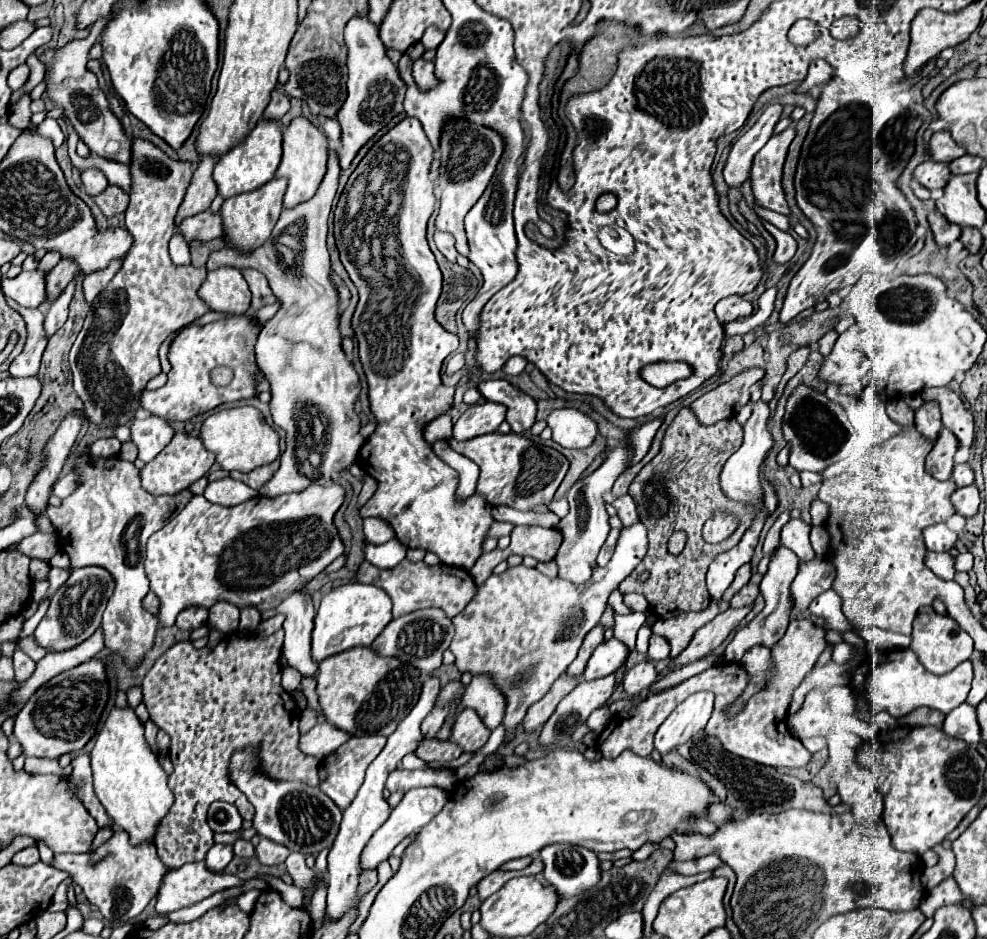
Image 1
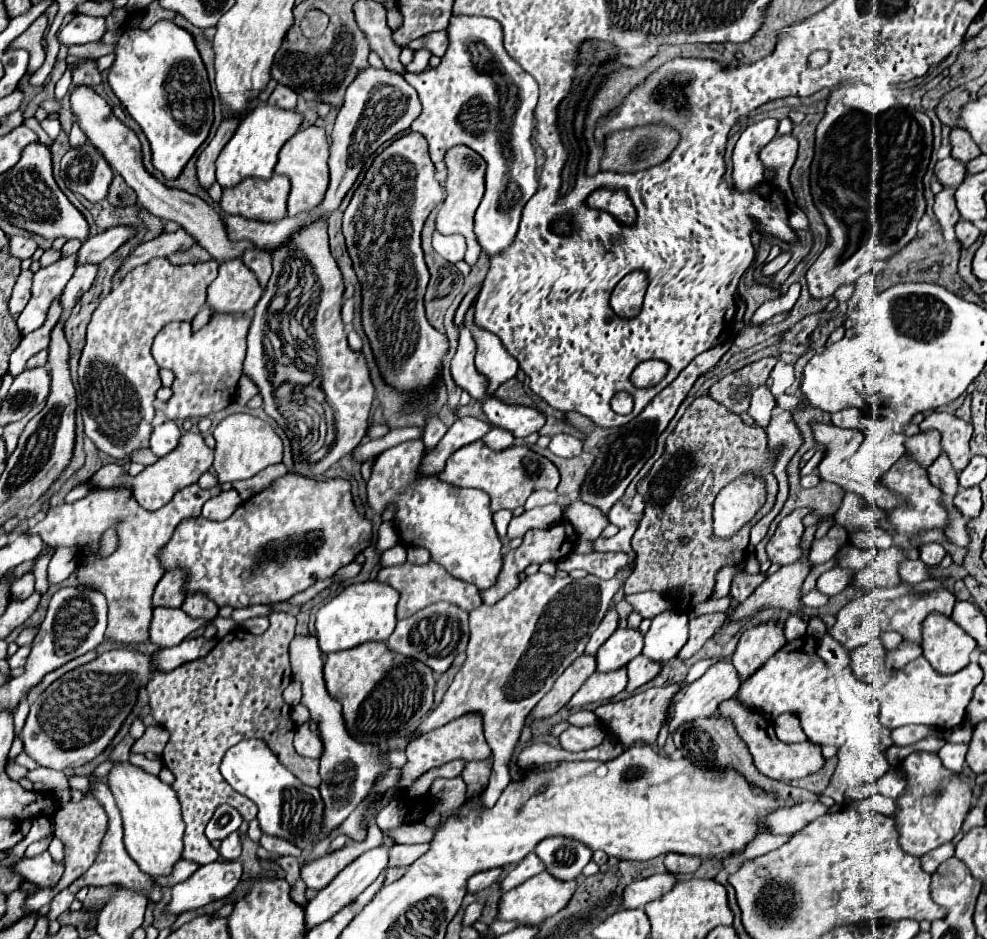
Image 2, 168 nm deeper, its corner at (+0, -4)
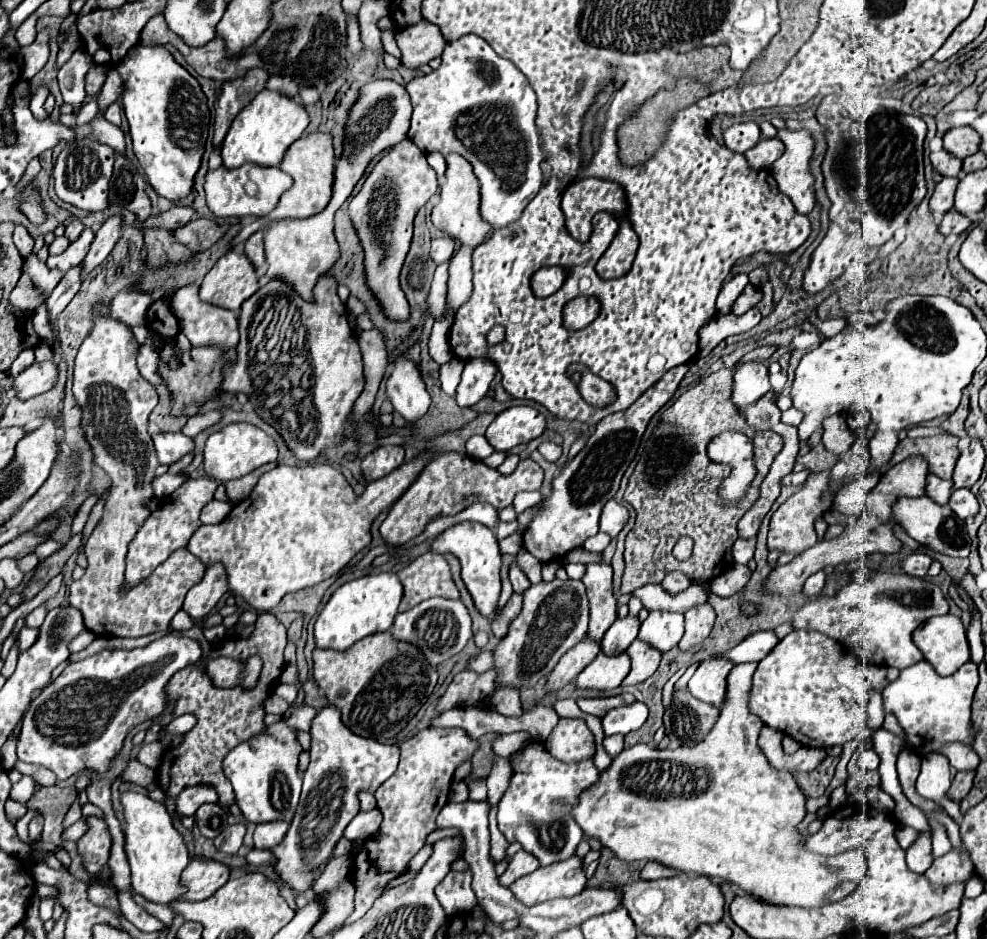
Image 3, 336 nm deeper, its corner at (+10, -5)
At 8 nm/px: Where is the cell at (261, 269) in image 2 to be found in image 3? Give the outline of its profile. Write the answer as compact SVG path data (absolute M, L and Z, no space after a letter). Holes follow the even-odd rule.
M257 231L245 241L245 255L251 259L255 267L261 267L265 263L265 249L263 249L263 233Z

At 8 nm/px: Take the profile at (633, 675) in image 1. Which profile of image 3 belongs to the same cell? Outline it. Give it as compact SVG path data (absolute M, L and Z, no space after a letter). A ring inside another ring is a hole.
M635 639L629 645L627 653L631 657L631 671L621 683L623 687L643 683L647 677L651 677L657 671L659 661L661 661L661 653L655 647L651 647L649 643L645 643L641 639Z

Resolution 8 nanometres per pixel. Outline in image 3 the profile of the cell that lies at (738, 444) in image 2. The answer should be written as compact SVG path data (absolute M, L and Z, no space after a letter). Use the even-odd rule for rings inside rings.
M721 369L681 393L681 397L663 411L659 425L647 439L645 451L625 489L625 501L633 505L637 519L625 541L627 567L621 593L633 593L647 583L661 583L663 577L675 569L683 571L689 579L713 581L721 575L723 565L729 561L727 551L731 551L739 537L737 523L745 509L749 509L749 505L757 499L757 487L769 473L775 455L783 449L781 435L749 427L739 409L735 409L731 401L731 375L731 369ZM727 429L737 429L751 439L757 469L749 485L749 495L731 505L719 501L719 481L729 477L731 467L713 463L707 457L707 445L713 435ZM683 535L693 539L693 553L687 563L679 563L673 557L673 547Z

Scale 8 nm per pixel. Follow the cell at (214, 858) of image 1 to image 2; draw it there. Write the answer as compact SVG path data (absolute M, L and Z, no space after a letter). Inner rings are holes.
M233 832L231 836L227 836L227 838L221 842L219 858L225 860L225 862L231 862L231 860L237 860L239 854L241 854L241 840L239 840L239 834Z

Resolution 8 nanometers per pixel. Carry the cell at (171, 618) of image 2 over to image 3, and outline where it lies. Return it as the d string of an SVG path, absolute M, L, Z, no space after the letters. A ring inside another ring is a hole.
M181 609L181 611L173 617L171 627L173 627L175 631L187 631L187 629L191 629L191 627L193 627L193 621L191 621L191 617Z

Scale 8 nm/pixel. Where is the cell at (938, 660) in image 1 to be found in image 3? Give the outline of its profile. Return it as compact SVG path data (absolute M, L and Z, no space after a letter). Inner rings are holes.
M955 615L925 621L915 629L913 641L939 675L953 675L971 659L965 627Z

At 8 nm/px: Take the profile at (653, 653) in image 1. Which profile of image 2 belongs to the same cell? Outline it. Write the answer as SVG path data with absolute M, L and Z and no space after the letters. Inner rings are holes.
M661 612L653 618L649 632L645 634L643 656L655 662L669 662L679 648L687 642L687 614Z

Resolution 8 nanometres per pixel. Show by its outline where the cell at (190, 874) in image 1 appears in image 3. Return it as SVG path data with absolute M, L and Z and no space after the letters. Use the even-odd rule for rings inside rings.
M195 859L185 867L181 881L187 887L181 901L203 901L229 881L229 865L213 859Z

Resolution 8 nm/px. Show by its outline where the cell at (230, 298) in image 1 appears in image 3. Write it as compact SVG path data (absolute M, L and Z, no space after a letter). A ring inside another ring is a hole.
M229 251L205 275L201 285L201 299L237 311L257 289L259 285L253 263L243 253Z

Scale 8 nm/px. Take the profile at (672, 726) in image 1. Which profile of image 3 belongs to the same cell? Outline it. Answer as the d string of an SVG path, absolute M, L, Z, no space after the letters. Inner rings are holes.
M709 657L705 659L699 669L695 671L695 675L689 681L689 691L705 701L705 703L713 703L713 705L721 705L725 701L725 691L727 691L727 675L733 669L733 661L725 659L725 657Z

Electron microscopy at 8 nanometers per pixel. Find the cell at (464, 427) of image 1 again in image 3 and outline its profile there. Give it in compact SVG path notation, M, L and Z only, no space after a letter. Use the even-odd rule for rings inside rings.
M423 453L397 471L373 481L359 497L341 471L327 463L311 463L305 467L277 465L273 471L265 473L259 479L253 493L245 501L233 507L225 521L221 521L219 525L203 525L203 529L197 529L197 533L189 541L189 551L197 555L207 567L221 561L227 567L229 591L233 595L241 595L253 609L269 611L281 601L285 593L317 585L323 579L337 575L363 547L367 547L371 541L371 521L377 517L377 513L393 505L409 489L409 485L425 467L427 457L431 455Z

